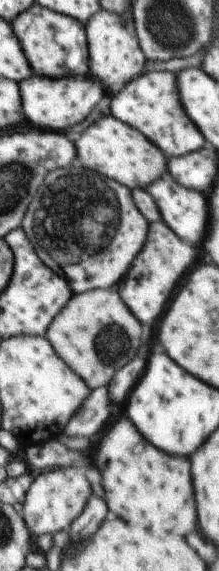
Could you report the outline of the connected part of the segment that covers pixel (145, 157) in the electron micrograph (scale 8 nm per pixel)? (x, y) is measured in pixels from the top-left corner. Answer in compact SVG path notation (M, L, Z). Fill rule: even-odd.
M111 115L98 118L73 142L76 150L76 162L84 169L98 172L126 189L144 189L162 174L167 173L167 162L161 151L151 144L142 134L124 125ZM96 168L96 170L94 170Z

